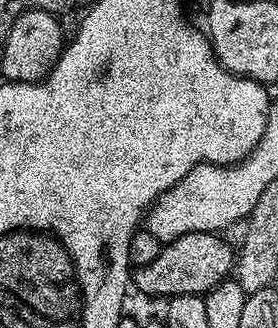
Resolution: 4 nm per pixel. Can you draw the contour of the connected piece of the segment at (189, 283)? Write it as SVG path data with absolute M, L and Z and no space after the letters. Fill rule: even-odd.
M197 231L176 241L165 244L160 249L156 261L143 267L133 268L133 290L143 291L146 295L200 295L205 296L216 285L231 278L235 270L236 251L222 240L221 234L212 231Z

